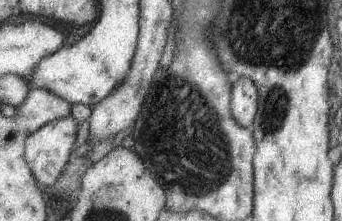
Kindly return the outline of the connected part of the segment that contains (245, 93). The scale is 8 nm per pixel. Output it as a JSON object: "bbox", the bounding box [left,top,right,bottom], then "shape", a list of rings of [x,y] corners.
{"bbox":[230,78,257,127],"shape":[[[238,78],[230,90],[230,112],[242,127],[251,127],[257,110],[257,88],[249,78]]]}

